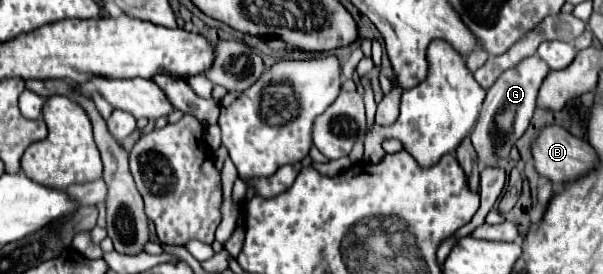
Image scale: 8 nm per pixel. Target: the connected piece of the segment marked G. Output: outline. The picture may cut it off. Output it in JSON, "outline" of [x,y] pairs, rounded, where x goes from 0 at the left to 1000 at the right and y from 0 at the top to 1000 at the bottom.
{"outline":[[[876,208],[862,223],[862,237],[856,237],[852,252],[833,266],[833,281],[826,281],[826,296],[809,325],[796,434],[779,493],[799,609],[836,609],[856,507],[862,507],[879,456],[882,412],[889,398],[892,325],[909,259],[912,252],[905,252],[905,230],[896,208]]]}

